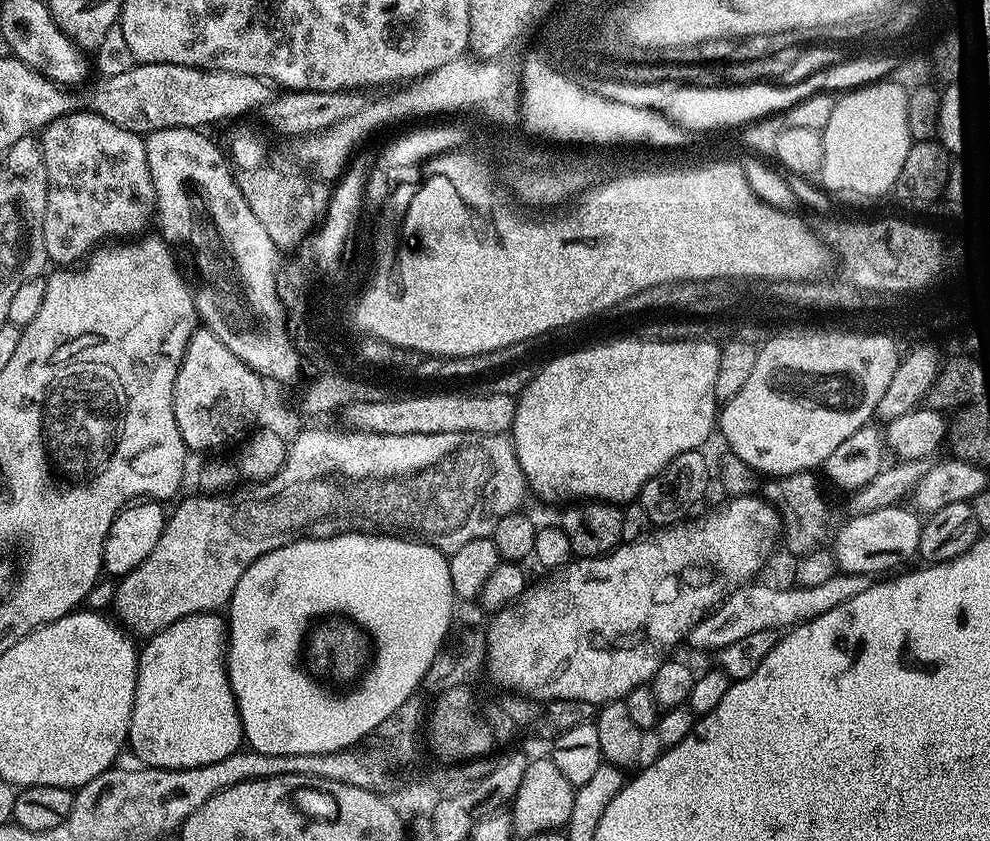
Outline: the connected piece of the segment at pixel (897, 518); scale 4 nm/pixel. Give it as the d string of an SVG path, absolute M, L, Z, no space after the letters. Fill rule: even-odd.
M893 506L890 508L872 510L870 513L849 516L845 524L836 532L836 537L830 543L837 569L850 574L866 574L875 577L876 572L888 574L899 569L903 560L917 555L920 547L921 517L915 511ZM891 568L896 568L892 569ZM889 571L889 572L888 572Z

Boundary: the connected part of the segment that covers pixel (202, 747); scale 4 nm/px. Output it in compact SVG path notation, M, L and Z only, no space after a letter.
M203 610L176 620L169 626L157 632L147 641L145 648L138 652L138 667L136 670L136 697L132 703L132 727L130 729L130 744L140 748L140 756L149 768L193 768L206 766L210 762L222 762L230 754L241 751L244 740L244 726L240 722L240 709L236 703L236 694L233 691L229 675L229 665L226 663L226 620L212 610Z

